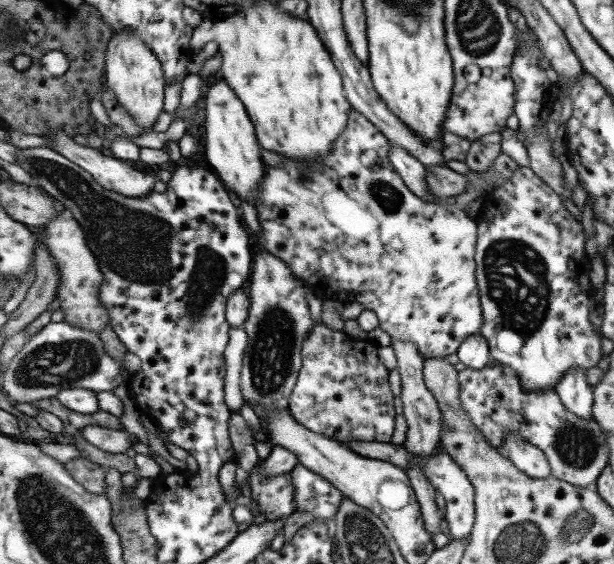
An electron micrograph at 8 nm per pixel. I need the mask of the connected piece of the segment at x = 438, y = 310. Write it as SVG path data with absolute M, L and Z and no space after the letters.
M353 107L348 113L348 122L340 134L334 150L318 160L295 160L277 154L273 150L262 150L262 159L266 164L267 174L258 188L257 218L262 228L260 244L271 254L282 258L294 270L294 273L307 284L331 286L333 274L333 298L337 303L359 302L365 310L373 311L378 320L378 327L390 336L390 340L412 342L421 357L443 358L453 354L459 343L467 335L480 335L482 323L478 288L474 277L474 246L476 243L476 222L467 219L463 209L446 202L425 203L403 184L402 177L393 169L388 158L386 137L374 126L370 119L359 114Z

